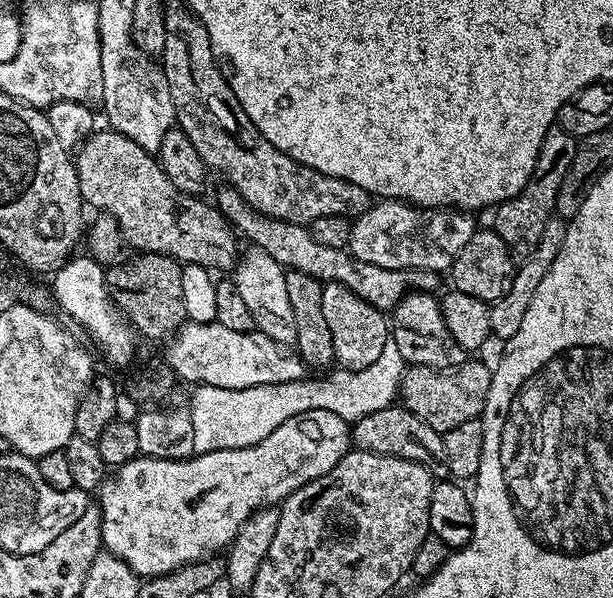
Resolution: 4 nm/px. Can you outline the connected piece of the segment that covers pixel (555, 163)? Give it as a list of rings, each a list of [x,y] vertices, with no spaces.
[[[561,128],[548,129],[547,134],[543,136],[541,151],[537,155],[535,176],[529,179],[529,183],[525,183],[525,187],[517,196],[494,206],[494,231],[497,235],[501,235],[505,247],[510,249],[516,258],[526,257],[537,247],[537,239],[541,239],[541,231],[545,231],[545,223],[549,223],[549,219],[555,213],[558,187],[573,161],[576,142],[576,138],[570,137]]]

